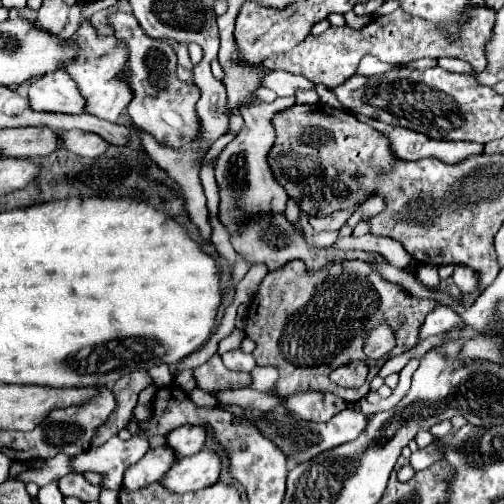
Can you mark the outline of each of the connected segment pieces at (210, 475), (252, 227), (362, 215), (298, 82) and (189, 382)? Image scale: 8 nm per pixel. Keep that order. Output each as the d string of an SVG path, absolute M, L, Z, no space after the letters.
M203 448L199 454L177 460L169 472L161 478L165 490L173 494L197 492L219 480L221 460L211 448Z
M263 214L261 218L257 218L257 222L249 222L249 226L245 226L245 230L241 230L241 234L237 234L237 238L231 236L231 244L233 248L249 262L249 264L265 264L269 268L269 272L279 270L281 266L285 266L291 260L303 260L309 274L315 274L317 270L321 270L323 266L331 264L331 262L343 262L343 260L379 260L385 262L383 256L379 254L367 254L367 252L335 252L331 248L311 248L303 234L297 232L297 228L285 218L285 214L273 214L273 218L269 214Z
M373 196L368 199L361 208L357 209L347 221L347 224L355 228L360 220L376 216L385 209L385 200L381 196Z
M269 70L261 78L261 86L275 90L277 96L295 96L299 90L315 90L315 84L311 80L285 70Z
M183 370L179 372L177 378L175 378L175 382L177 382L177 386L181 386L185 392L189 392L189 390L193 390L193 388L197 387L193 370Z

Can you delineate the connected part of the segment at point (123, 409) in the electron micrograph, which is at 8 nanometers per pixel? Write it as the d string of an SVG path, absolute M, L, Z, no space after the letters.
M145 370L135 372L135 374L129 374L129 376L117 380L117 382L113 384L111 390L113 390L113 396L115 396L115 400L117 400L117 408L113 410L111 418L107 418L107 422L97 430L97 434L93 436L91 446L97 446L97 444L101 446L101 444L105 444L111 436L117 436L117 432L119 432L121 428L127 428L127 422L129 422L131 416L133 416L133 408L135 408L135 404L137 404L139 392L141 392L143 388L151 386L151 384L153 384L153 380L151 380L151 376L149 376Z

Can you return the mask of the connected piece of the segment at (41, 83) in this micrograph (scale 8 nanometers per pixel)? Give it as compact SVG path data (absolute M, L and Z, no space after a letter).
M55 70L37 78L29 84L27 90L29 106L39 112L65 112L79 114L83 112L85 100L81 98L77 84L63 70Z

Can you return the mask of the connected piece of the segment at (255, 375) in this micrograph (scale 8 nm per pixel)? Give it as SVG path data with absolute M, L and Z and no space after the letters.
M255 368L251 372L251 388L259 390L259 392L267 392L273 394L273 386L277 382L277 370L273 368Z

